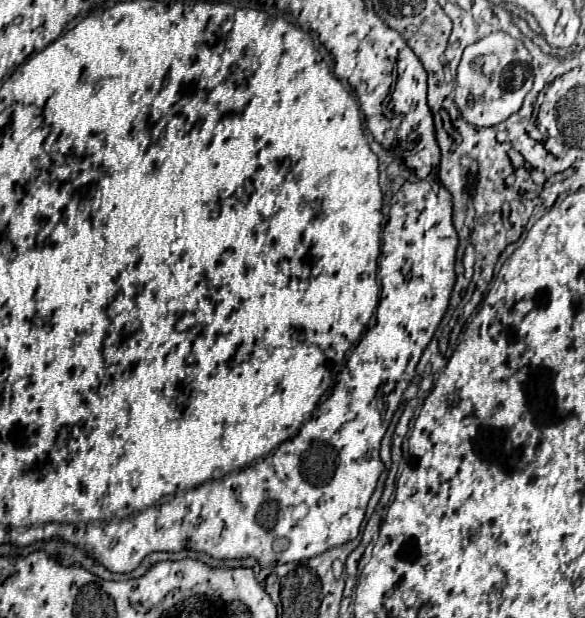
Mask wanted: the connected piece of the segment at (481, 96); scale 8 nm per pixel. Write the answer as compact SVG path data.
M495 31L465 49L455 79L455 103L469 123L493 127L521 109L523 99L531 87L533 69L529 51L509 33Z

